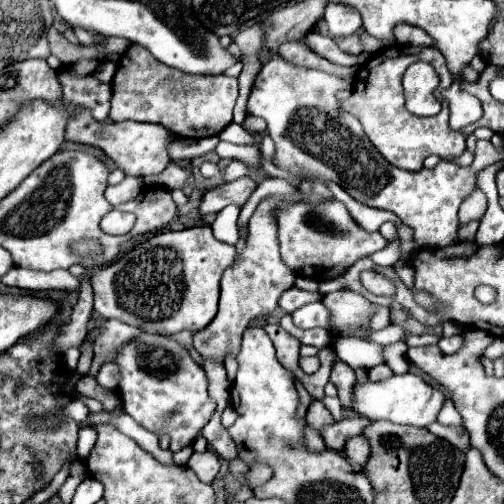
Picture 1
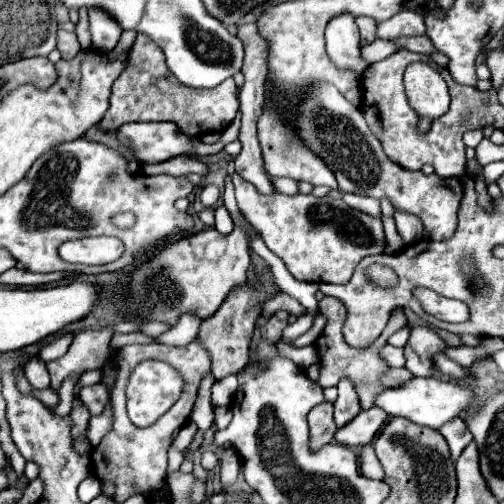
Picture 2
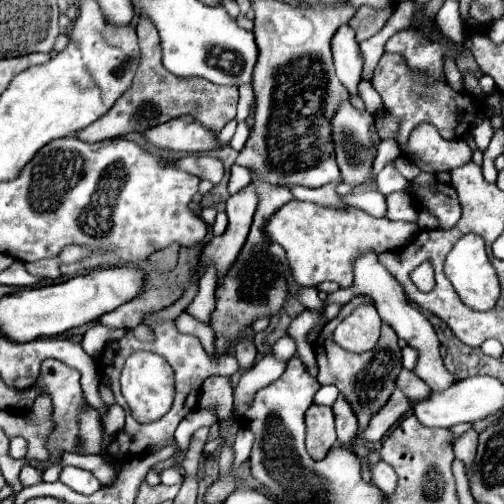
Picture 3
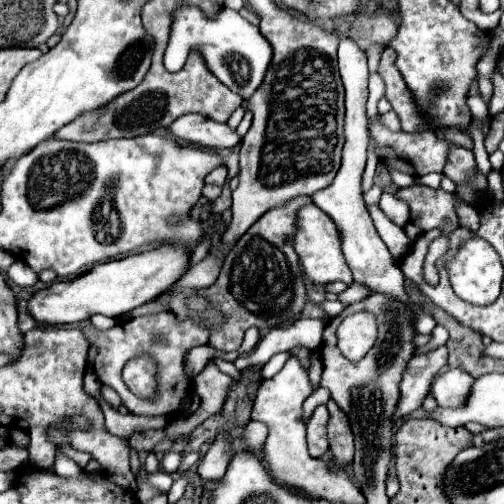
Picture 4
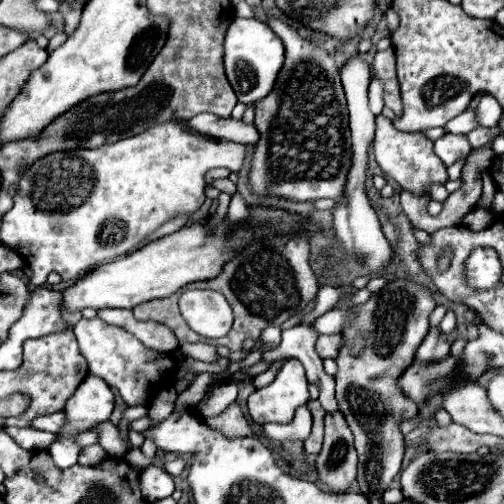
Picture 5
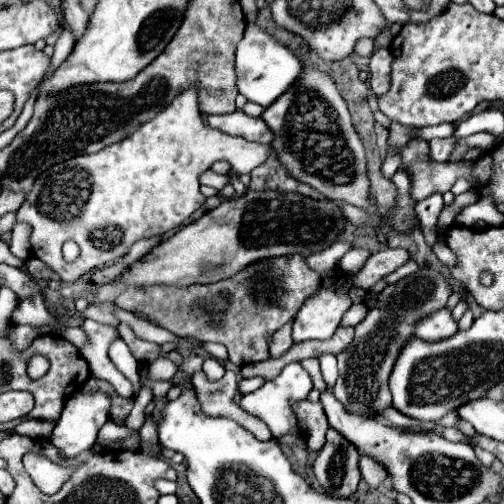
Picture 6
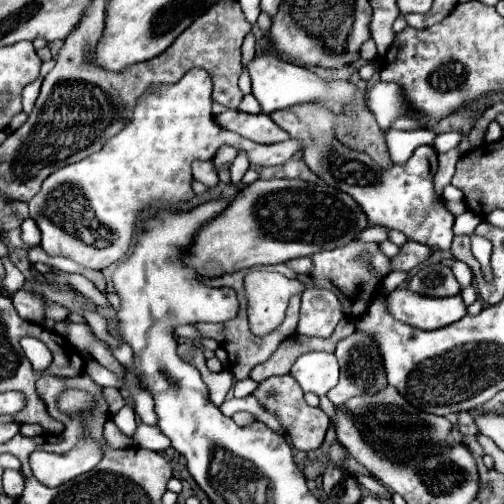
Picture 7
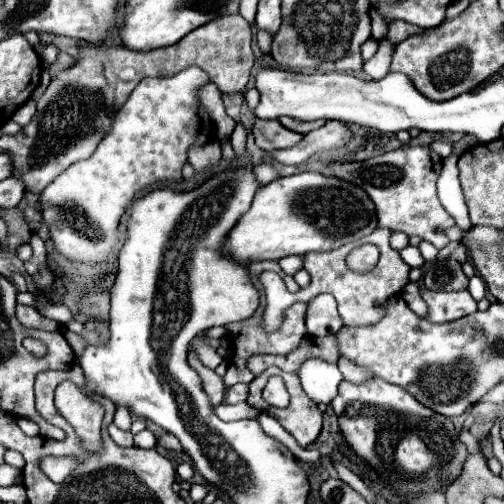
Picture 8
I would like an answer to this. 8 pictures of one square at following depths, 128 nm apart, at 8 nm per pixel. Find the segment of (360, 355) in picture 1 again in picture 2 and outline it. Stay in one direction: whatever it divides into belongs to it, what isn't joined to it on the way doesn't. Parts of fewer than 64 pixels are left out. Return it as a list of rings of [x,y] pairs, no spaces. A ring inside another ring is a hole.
[[[384,346],[380,356],[394,368],[402,368],[404,366],[404,350],[402,348],[394,348],[394,346]]]

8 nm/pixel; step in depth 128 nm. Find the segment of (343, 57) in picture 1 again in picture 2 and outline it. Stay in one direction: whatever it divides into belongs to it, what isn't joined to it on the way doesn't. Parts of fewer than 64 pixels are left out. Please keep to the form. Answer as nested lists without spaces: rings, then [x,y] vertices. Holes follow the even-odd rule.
[[[374,40],[372,44],[362,48],[362,58],[368,64],[374,64],[378,60],[384,60],[384,58],[392,56],[396,50],[400,50],[400,48],[394,42],[390,42],[390,40]]]

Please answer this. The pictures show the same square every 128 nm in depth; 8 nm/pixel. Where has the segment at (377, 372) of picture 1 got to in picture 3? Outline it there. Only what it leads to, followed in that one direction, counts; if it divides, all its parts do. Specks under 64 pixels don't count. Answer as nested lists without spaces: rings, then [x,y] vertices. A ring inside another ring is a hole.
[[[402,370],[400,372],[400,376],[396,380],[396,386],[402,388],[408,394],[408,398],[414,400],[414,402],[426,400],[432,394],[432,390],[414,372],[408,372],[408,370]]]

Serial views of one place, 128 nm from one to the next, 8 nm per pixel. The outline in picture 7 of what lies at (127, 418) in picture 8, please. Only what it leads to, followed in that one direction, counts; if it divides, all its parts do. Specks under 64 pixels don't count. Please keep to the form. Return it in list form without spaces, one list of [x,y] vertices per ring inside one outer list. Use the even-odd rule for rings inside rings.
[[[104,388],[104,396],[106,396],[106,402],[108,402],[108,406],[110,406],[112,416],[126,404],[124,396],[122,396],[120,390],[116,390],[116,388]]]

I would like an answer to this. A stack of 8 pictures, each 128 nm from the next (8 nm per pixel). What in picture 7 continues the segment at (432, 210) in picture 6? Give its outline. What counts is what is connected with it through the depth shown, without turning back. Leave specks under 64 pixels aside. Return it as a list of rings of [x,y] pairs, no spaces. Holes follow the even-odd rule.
[[[454,148],[454,150],[438,156],[438,174],[434,176],[434,184],[436,184],[436,192],[438,194],[442,194],[442,188],[446,184],[450,184],[458,158],[460,158],[460,150],[458,148]]]

